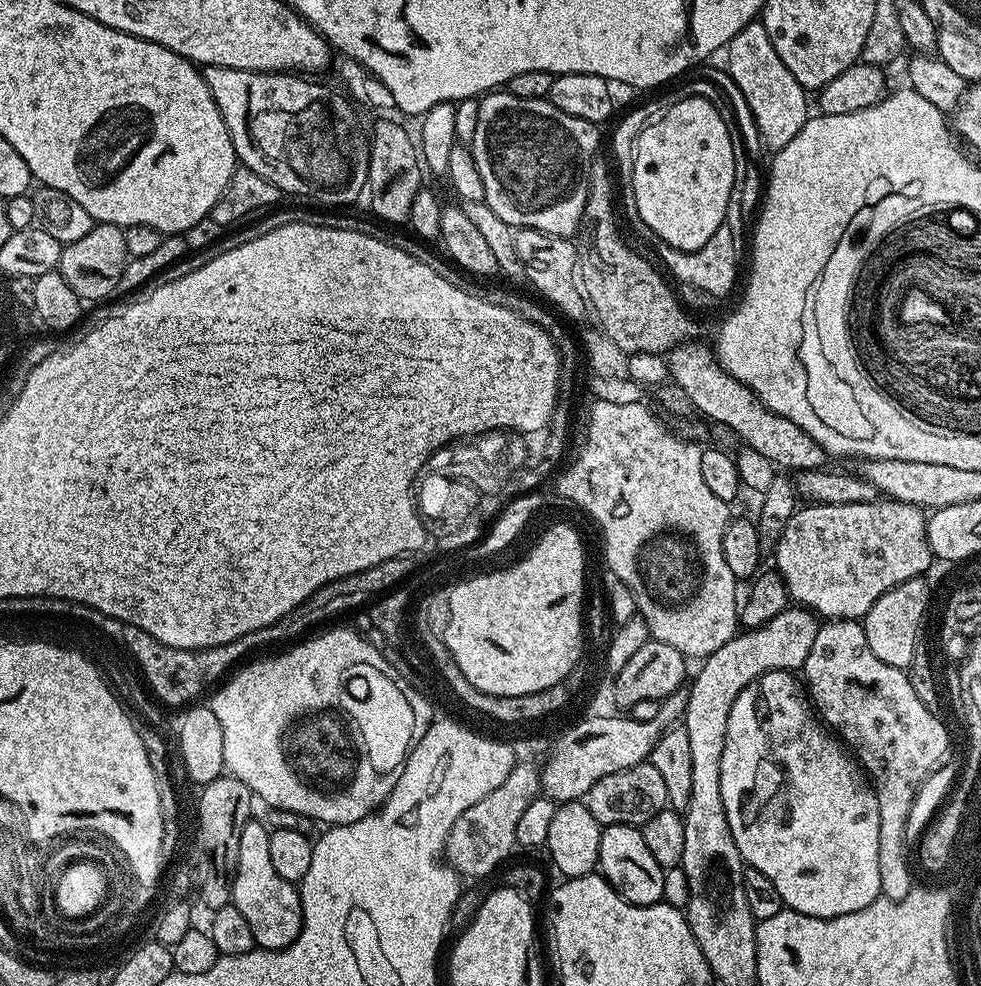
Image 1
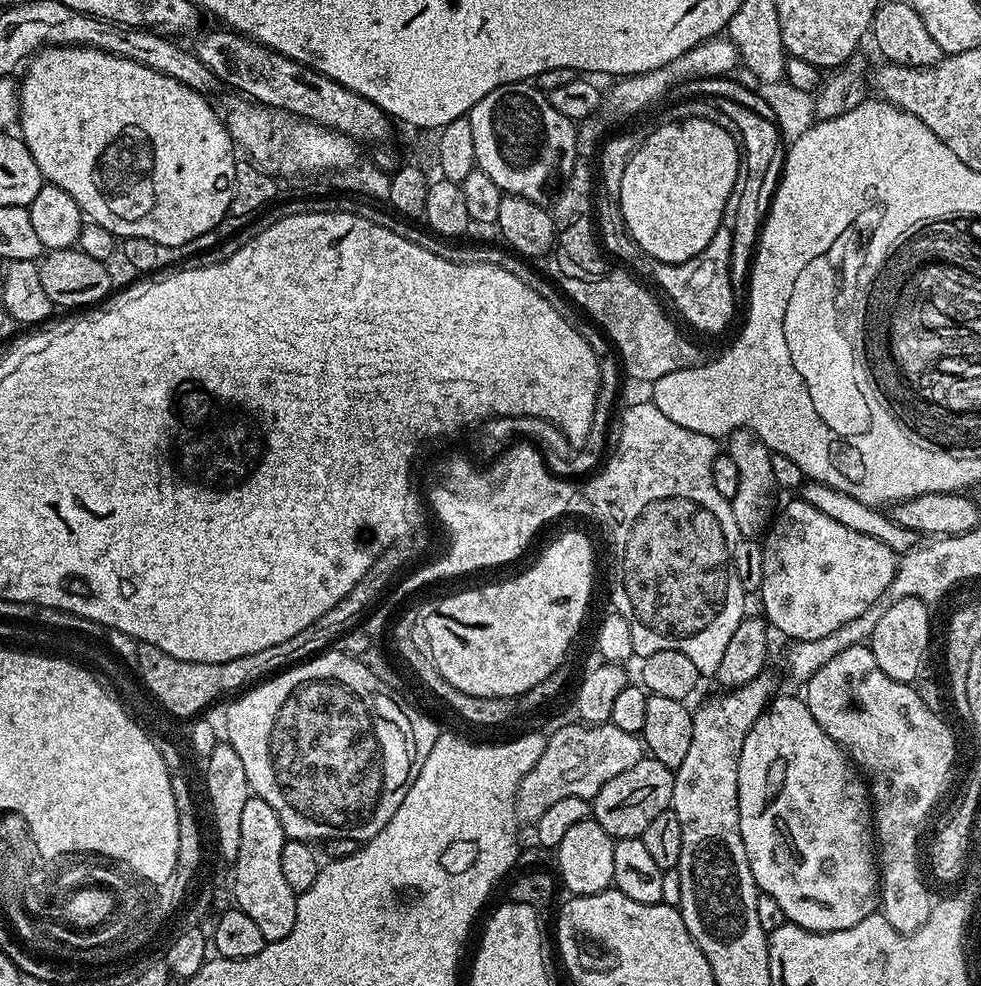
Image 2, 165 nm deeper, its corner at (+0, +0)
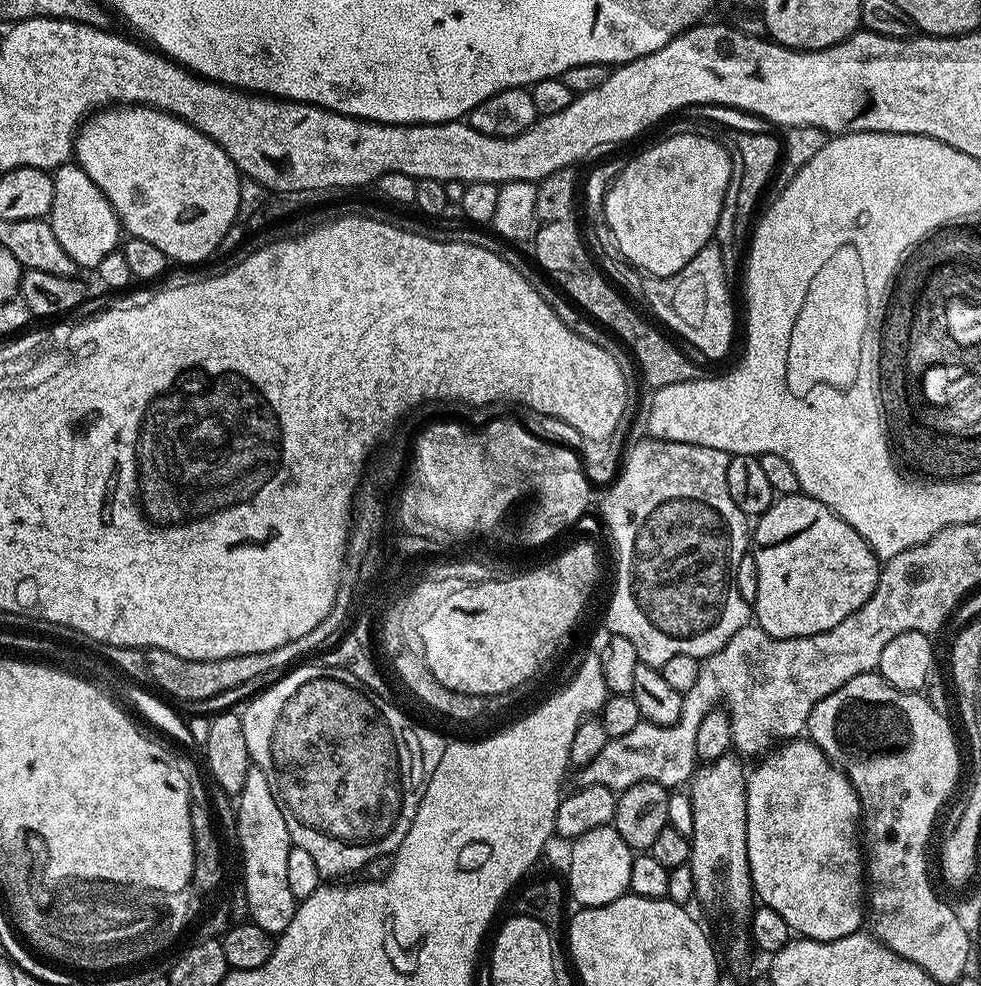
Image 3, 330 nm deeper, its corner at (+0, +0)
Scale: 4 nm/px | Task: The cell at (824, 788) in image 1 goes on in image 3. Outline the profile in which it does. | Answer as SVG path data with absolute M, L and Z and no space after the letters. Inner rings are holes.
M807 738L789 740L779 748L767 753L759 761L756 769L751 769L748 776L748 793L746 794L746 834L750 837L748 846L748 865L752 875L752 887L759 903L766 908L778 910L786 918L793 933L809 940L841 940L850 934L861 931L866 920L866 860L862 855L862 817L860 799L848 777L824 755L817 744Z

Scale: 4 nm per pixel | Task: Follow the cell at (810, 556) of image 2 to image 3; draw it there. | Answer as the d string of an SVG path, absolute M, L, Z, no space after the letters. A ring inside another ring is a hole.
M782 496L755 521L750 532L750 555L758 566L758 594L754 601L754 620L774 638L798 638L829 632L838 622L850 618L876 592L882 567L872 553L872 545L855 526L835 516L812 496Z

